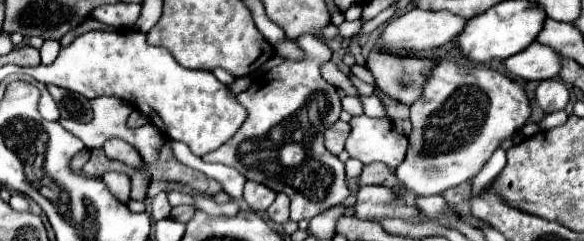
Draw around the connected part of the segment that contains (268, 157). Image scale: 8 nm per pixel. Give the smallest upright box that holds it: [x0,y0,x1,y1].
[203,35,349,221]

